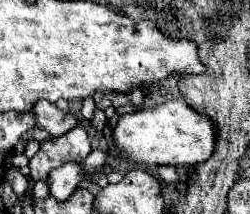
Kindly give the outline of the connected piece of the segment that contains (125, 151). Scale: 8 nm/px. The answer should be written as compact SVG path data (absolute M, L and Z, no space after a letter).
M178 99L178 101L168 101L162 103L158 107L152 109L140 109L138 113L132 115L122 115L112 131L112 139L114 139L114 147L120 151L120 157L132 163L140 163L140 165L194 165L194 163L202 163L206 161L212 151L214 151L214 139L216 139L216 125L196 113L192 107L186 105L186 101Z

